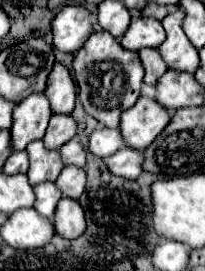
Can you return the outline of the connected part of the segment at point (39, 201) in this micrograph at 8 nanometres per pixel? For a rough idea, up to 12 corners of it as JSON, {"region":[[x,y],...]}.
{"region":[[55,183],[35,187],[33,209],[43,217],[53,217],[61,191]]}

